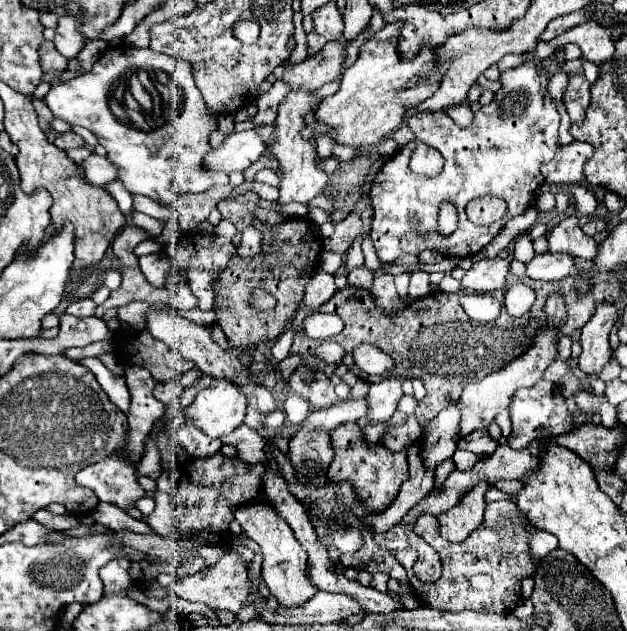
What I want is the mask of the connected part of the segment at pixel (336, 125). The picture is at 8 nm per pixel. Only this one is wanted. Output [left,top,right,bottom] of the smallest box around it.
[316,24,446,146]

